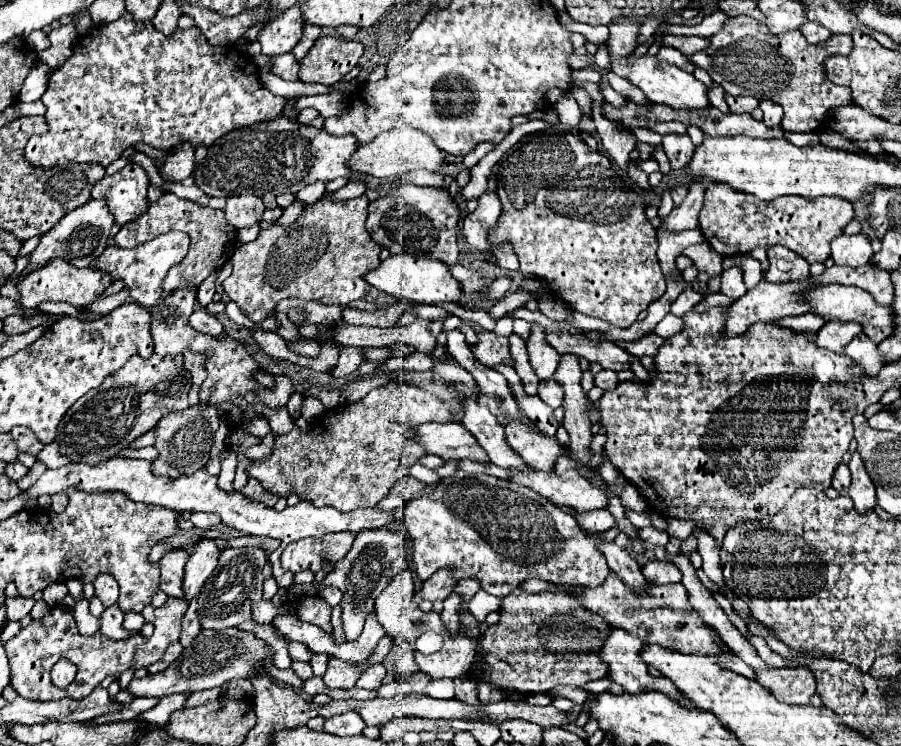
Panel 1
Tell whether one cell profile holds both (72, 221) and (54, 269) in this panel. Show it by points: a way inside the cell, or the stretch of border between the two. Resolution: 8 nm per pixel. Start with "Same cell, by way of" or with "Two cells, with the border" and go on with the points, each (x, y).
Two cells, with the border (20, 278), (25, 277), (32, 270), (42, 268), (49, 260), (56, 257), (63, 258), (63, 260), (77, 268), (94, 267)

